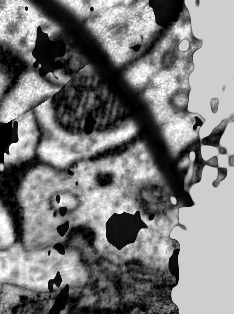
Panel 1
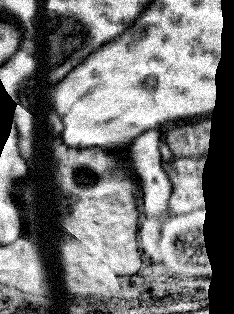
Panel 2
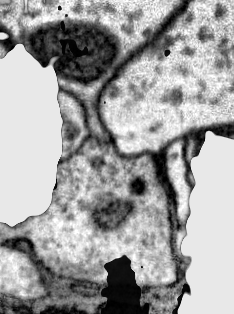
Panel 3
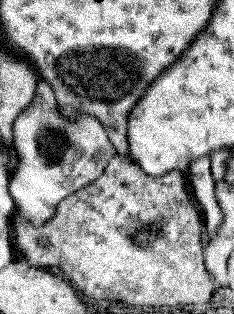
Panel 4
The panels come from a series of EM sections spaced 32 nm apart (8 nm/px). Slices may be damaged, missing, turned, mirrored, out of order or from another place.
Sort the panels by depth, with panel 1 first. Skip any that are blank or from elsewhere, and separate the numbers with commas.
1, 2, 3, 4

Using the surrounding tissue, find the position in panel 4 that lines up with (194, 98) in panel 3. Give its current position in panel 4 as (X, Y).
(219, 115)

